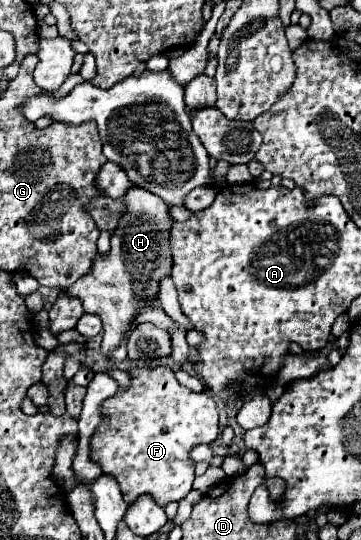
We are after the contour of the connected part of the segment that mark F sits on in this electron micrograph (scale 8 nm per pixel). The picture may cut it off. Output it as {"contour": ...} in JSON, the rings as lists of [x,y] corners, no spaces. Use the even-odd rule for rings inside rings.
{"contour":[[[137,367],[129,377],[131,385],[119,387],[117,395],[101,405],[103,419],[91,439],[91,459],[105,475],[115,477],[127,505],[141,495],[153,495],[157,505],[165,507],[191,491],[195,465],[189,453],[195,445],[219,437],[219,411],[205,391],[193,393],[179,385],[169,367]]]}

